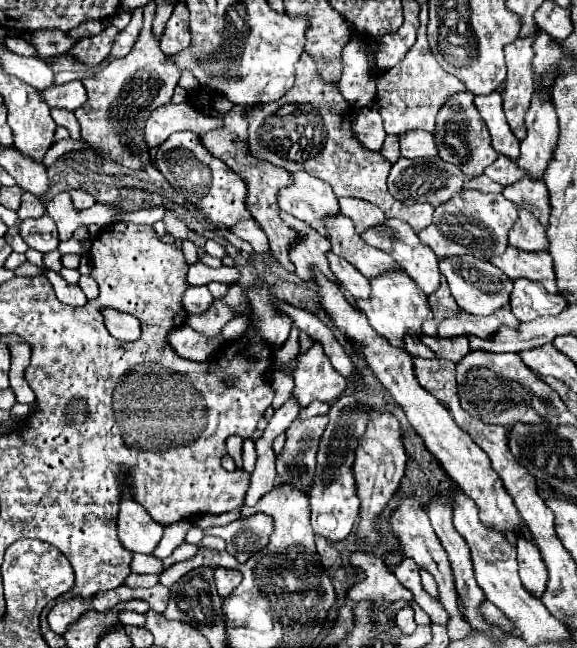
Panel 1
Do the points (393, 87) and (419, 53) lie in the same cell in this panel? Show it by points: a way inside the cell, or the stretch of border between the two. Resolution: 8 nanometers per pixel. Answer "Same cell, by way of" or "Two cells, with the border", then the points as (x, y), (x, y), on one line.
Same cell, by way of (414, 75)

